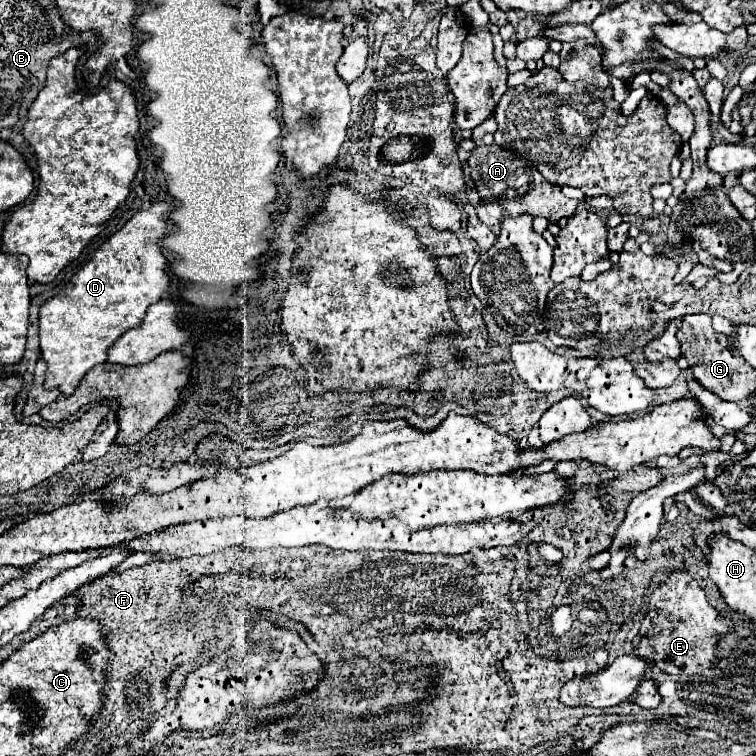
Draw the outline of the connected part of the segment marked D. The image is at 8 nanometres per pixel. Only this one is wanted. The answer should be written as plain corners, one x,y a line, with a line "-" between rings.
159,201
151,205
145,211
135,213
115,235
111,235
87,261
85,267
81,267
71,281
63,287
61,293
57,293
53,299
49,299
39,313
39,339
41,339
41,357
47,363
47,375
45,375
45,389
57,387
63,395
71,395
83,375
95,367
97,363
107,361
109,347
129,329
137,327
145,311
151,303
157,303
163,293
169,289
169,263
161,253
161,241
167,233
167,219
169,219
169,205
165,201

